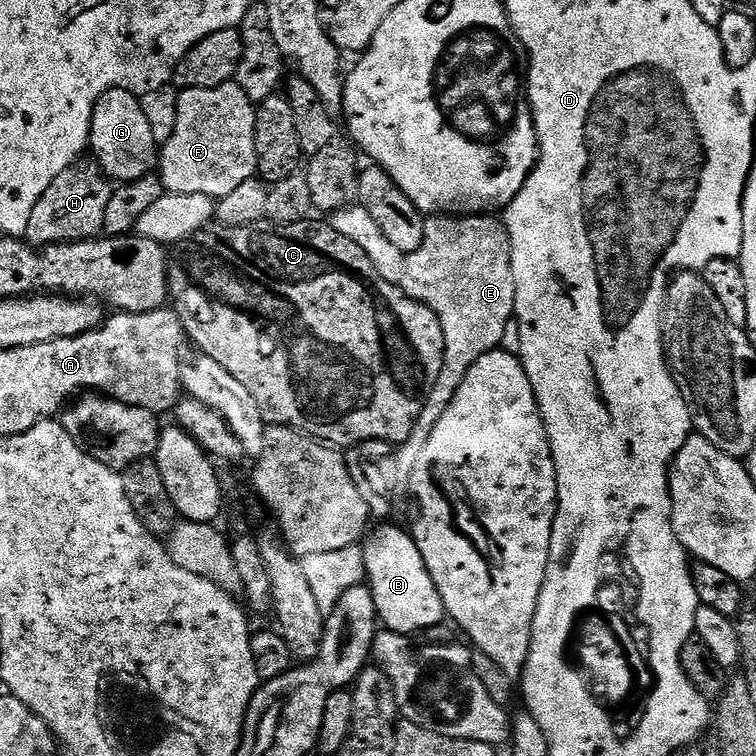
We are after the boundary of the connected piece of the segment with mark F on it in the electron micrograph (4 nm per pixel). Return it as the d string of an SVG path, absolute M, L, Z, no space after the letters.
M231 80L220 87L185 88L178 94L178 119L174 134L163 143L158 158L158 172L165 191L172 195L206 194L215 200L253 179L259 171L256 144L256 105L240 84Z

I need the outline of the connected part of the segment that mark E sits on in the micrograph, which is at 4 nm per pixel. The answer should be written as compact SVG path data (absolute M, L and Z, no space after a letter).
M436 214L427 221L428 230L424 235L424 245L417 252L407 253L408 279L406 291L415 300L433 308L440 319L444 331L444 368L435 377L426 397L424 412L416 421L412 440L427 441L432 427L438 422L448 404L459 390L464 375L478 358L487 352L497 351L508 332L508 323L513 323L516 314L516 278L514 267L514 245L507 227L495 215L483 216L446 216Z

